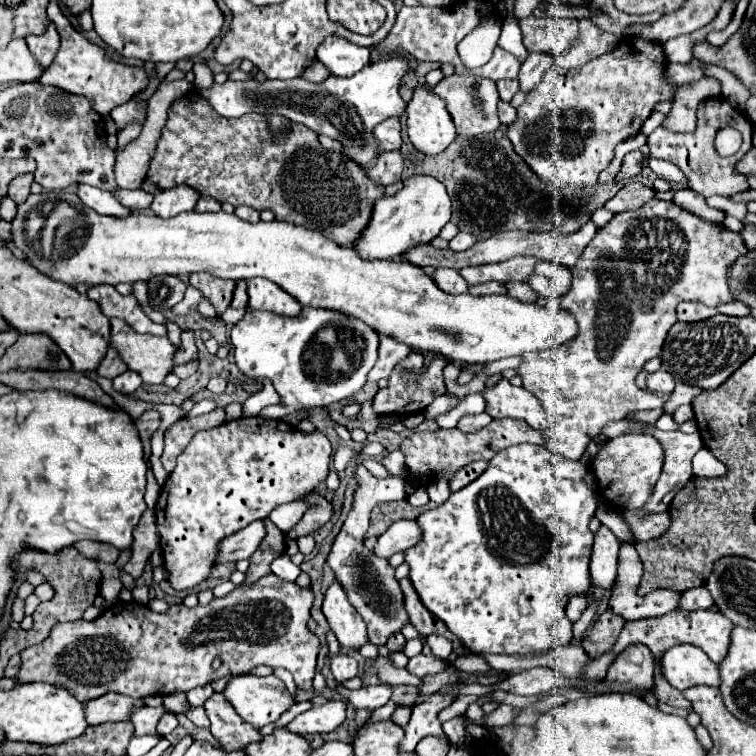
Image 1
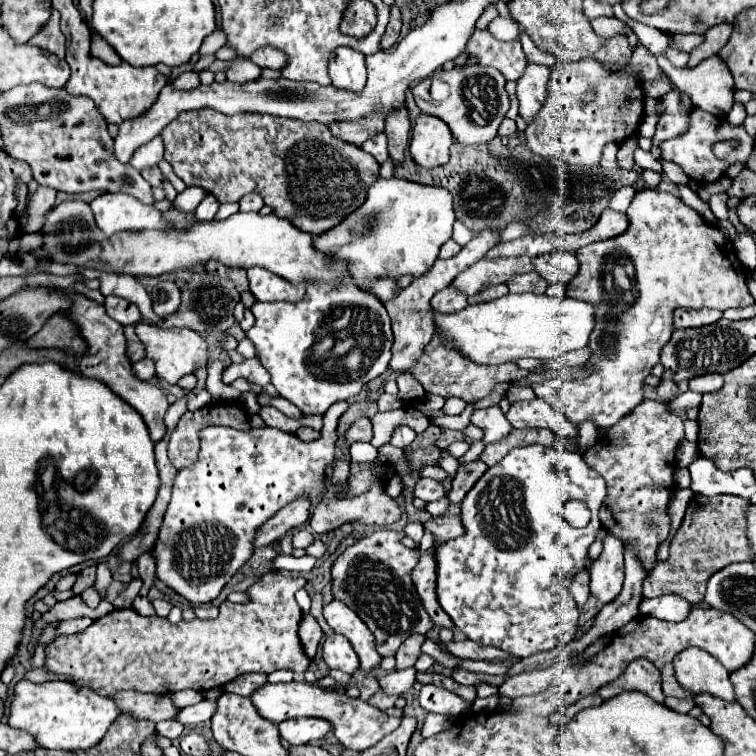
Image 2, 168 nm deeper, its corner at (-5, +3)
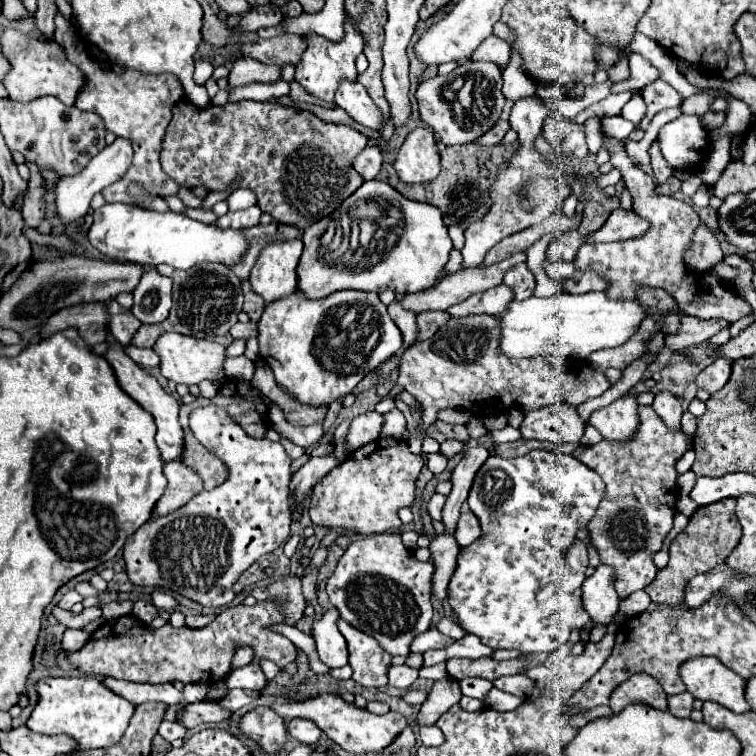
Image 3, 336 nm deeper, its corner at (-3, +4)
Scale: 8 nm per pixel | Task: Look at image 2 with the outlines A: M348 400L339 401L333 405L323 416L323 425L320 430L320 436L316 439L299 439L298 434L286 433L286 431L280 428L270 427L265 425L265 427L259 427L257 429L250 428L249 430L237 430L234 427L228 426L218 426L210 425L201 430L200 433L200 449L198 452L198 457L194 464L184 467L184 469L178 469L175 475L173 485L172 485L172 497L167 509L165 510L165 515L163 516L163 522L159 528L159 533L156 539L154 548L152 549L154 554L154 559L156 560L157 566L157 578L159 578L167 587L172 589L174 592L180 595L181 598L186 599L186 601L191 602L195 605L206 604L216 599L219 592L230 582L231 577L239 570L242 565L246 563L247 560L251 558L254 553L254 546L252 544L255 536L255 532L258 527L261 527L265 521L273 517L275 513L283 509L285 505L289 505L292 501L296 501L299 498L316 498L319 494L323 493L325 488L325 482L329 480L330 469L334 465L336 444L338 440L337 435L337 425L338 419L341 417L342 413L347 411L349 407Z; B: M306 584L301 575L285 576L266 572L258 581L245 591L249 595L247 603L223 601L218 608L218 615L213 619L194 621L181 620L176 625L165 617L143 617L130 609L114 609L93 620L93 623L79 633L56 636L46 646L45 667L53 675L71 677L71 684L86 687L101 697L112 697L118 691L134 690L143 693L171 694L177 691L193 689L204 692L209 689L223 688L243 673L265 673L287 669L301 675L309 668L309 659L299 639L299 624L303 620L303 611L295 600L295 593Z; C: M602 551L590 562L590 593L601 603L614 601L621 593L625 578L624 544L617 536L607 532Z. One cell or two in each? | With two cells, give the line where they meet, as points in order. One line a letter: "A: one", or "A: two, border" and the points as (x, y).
A: one
B: one
C: one

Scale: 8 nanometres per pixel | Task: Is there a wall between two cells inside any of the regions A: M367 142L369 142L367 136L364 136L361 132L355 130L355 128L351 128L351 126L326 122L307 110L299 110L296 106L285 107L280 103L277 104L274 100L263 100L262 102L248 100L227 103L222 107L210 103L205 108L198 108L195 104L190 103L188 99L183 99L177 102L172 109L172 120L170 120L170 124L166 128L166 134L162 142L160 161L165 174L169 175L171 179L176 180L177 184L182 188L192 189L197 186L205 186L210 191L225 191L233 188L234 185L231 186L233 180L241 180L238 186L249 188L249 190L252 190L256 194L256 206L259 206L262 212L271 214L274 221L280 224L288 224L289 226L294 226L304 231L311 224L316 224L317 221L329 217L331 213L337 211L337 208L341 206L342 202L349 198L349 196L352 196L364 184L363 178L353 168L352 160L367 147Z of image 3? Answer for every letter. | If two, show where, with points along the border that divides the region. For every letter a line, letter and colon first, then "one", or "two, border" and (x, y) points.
A: one

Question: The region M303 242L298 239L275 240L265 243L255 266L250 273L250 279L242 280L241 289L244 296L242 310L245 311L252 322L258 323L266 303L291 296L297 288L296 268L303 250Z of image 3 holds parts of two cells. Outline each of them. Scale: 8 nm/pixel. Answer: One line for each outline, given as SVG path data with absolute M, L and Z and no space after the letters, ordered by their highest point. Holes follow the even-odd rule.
M298 239L265 243L250 273L251 286L264 302L274 302L296 291L296 268L303 247Z
M250 279L242 280L241 289L244 296L244 304L242 310L245 311L252 322L258 323L261 319L262 312L266 306L262 296L253 290Z

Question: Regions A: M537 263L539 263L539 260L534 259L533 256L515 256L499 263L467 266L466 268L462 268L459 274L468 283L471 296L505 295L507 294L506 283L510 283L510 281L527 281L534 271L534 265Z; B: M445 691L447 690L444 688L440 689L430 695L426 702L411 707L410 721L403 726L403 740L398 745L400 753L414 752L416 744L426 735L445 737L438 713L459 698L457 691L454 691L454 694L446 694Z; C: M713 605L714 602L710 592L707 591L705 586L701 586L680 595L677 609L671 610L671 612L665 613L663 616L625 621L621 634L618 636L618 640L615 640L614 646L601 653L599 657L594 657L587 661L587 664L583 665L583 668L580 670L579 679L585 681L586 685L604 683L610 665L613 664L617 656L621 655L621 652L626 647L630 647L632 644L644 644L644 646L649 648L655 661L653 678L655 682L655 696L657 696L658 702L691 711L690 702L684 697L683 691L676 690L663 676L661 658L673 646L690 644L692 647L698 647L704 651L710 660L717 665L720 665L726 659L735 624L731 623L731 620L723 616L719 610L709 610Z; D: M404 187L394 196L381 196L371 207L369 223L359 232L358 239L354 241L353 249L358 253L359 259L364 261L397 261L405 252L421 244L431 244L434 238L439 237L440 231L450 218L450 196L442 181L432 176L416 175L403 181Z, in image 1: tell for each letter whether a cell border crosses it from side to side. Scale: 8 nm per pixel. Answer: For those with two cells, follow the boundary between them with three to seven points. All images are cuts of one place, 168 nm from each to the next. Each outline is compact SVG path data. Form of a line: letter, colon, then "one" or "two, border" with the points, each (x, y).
A: two, border (505, 285), (497, 280), (490, 280), (469, 287)
B: one
C: two, border (676, 609), (692, 610), (708, 609)
D: one

